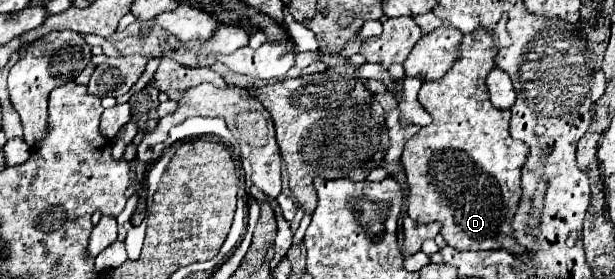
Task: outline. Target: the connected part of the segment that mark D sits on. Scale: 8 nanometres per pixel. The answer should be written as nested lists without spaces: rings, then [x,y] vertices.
[[[475,29],[475,33],[465,33],[459,43],[459,59],[453,67],[437,81],[423,83],[419,99],[433,115],[433,123],[421,127],[415,137],[405,145],[401,163],[407,175],[407,213],[419,223],[439,221],[441,235],[455,249],[505,249],[515,255],[525,251],[517,247],[511,237],[511,221],[521,197],[519,171],[529,153],[523,141],[513,141],[509,135],[509,111],[495,109],[489,101],[485,87],[485,75],[495,67],[495,43],[485,29]]]

